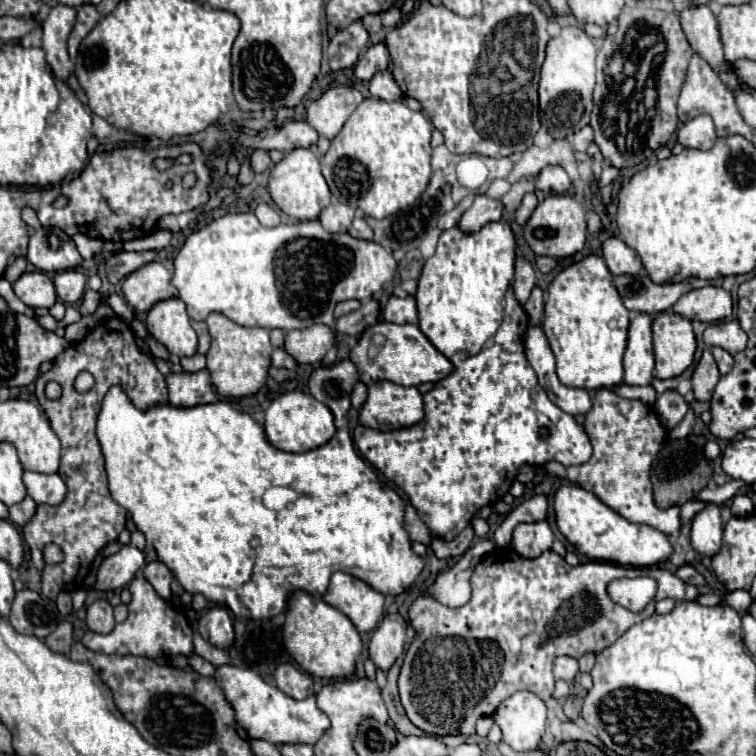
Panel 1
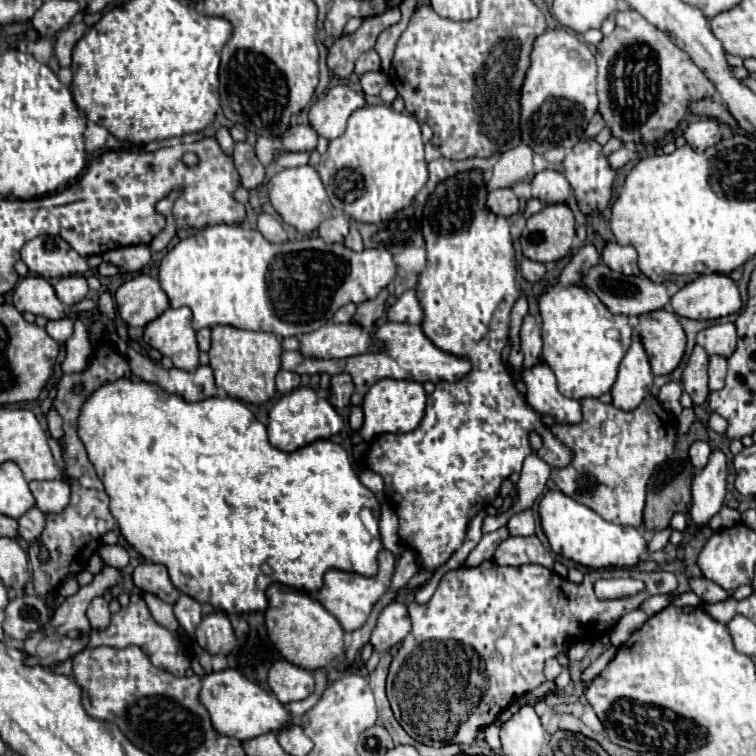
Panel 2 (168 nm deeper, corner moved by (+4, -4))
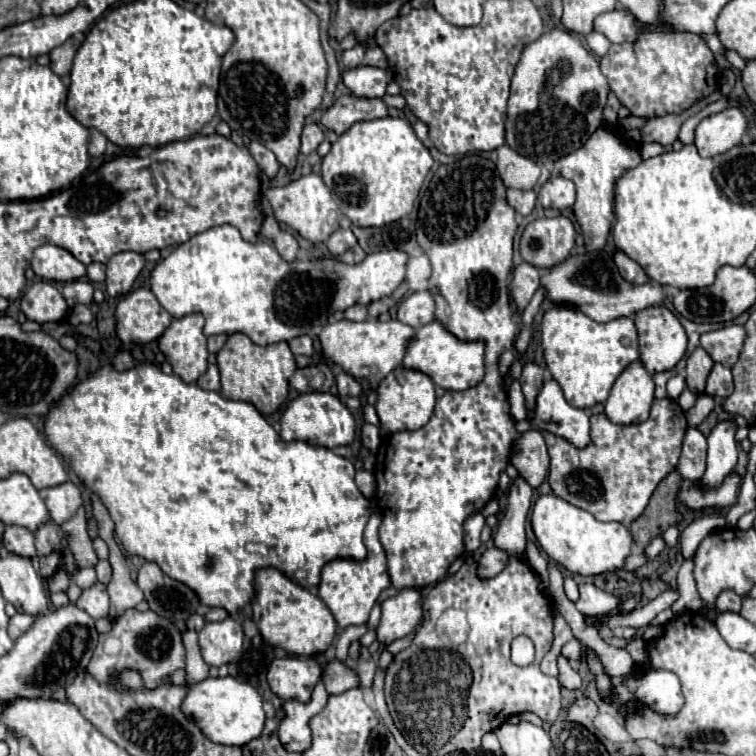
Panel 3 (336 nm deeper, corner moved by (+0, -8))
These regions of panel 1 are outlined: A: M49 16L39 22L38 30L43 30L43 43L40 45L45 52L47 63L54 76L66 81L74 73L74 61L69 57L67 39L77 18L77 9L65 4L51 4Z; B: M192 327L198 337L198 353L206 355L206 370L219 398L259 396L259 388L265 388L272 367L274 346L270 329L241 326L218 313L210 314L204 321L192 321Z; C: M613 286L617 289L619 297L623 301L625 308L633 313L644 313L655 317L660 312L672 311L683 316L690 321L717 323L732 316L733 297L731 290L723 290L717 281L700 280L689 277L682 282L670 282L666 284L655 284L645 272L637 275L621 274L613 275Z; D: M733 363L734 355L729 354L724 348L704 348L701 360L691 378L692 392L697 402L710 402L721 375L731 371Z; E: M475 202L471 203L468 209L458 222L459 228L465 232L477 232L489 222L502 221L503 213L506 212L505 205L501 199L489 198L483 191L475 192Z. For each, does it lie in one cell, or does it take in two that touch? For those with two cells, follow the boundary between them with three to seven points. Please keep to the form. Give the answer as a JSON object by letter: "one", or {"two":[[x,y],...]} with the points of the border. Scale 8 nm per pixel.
{"A":"one","B":{"two":[[203,321],[206,323],[210,336],[210,343],[206,354]]},"C":{"two":[[718,283],[705,284],[702,287],[687,291],[671,309]]},"D":{"two":[[710,348],[718,371],[721,374]]},"E":"one"}

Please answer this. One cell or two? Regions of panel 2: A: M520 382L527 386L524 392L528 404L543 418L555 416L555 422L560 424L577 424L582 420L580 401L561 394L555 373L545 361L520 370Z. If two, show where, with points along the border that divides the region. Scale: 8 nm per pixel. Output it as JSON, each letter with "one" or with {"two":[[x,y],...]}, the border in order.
{"A":"one"}

